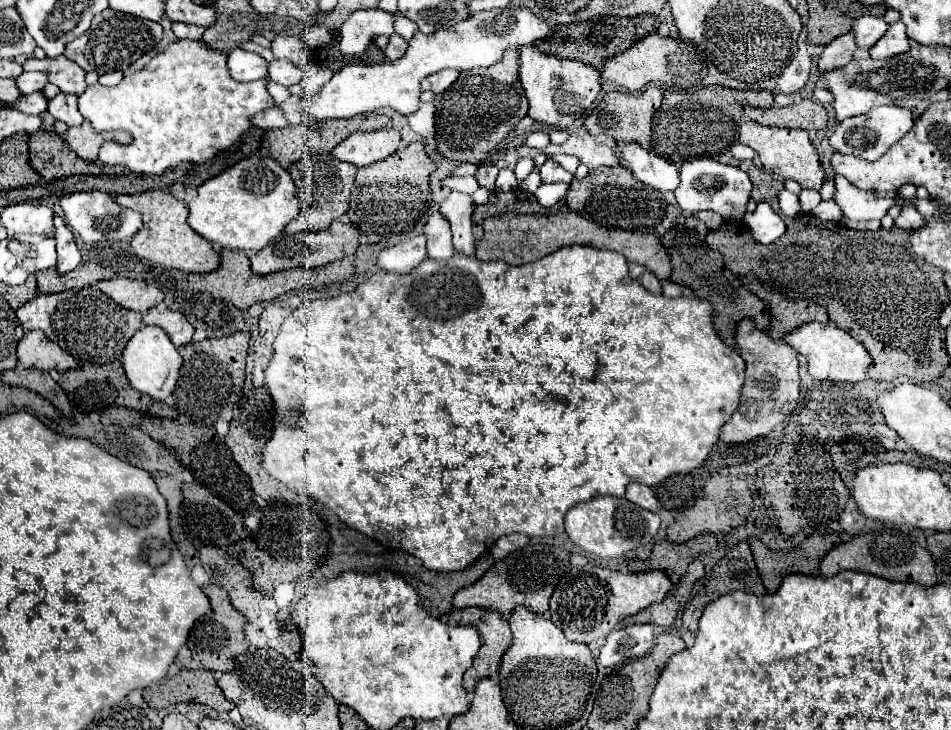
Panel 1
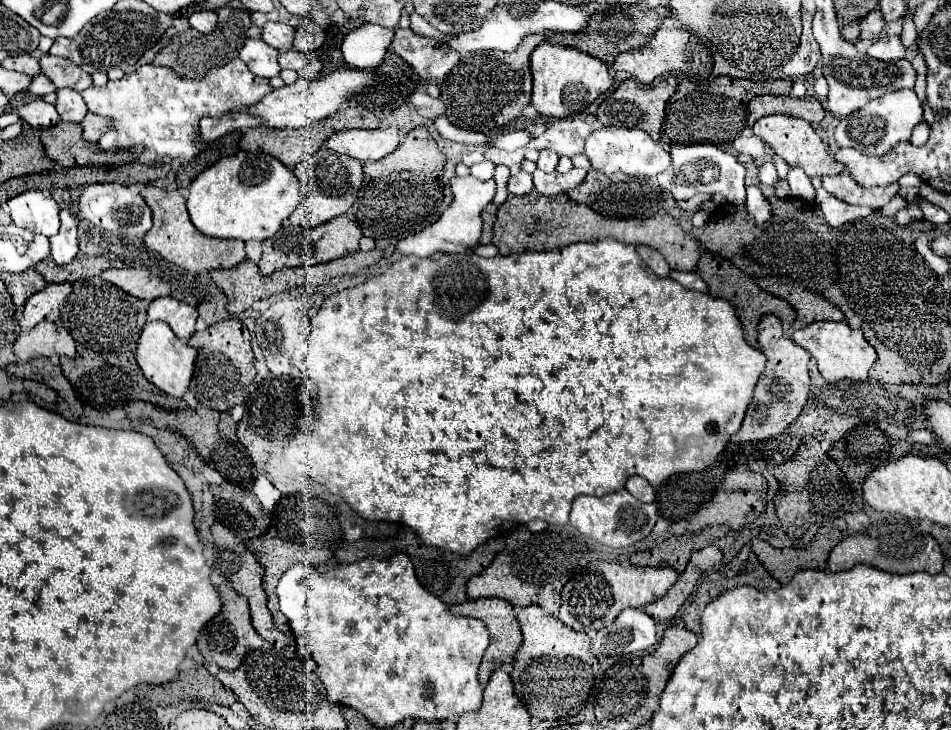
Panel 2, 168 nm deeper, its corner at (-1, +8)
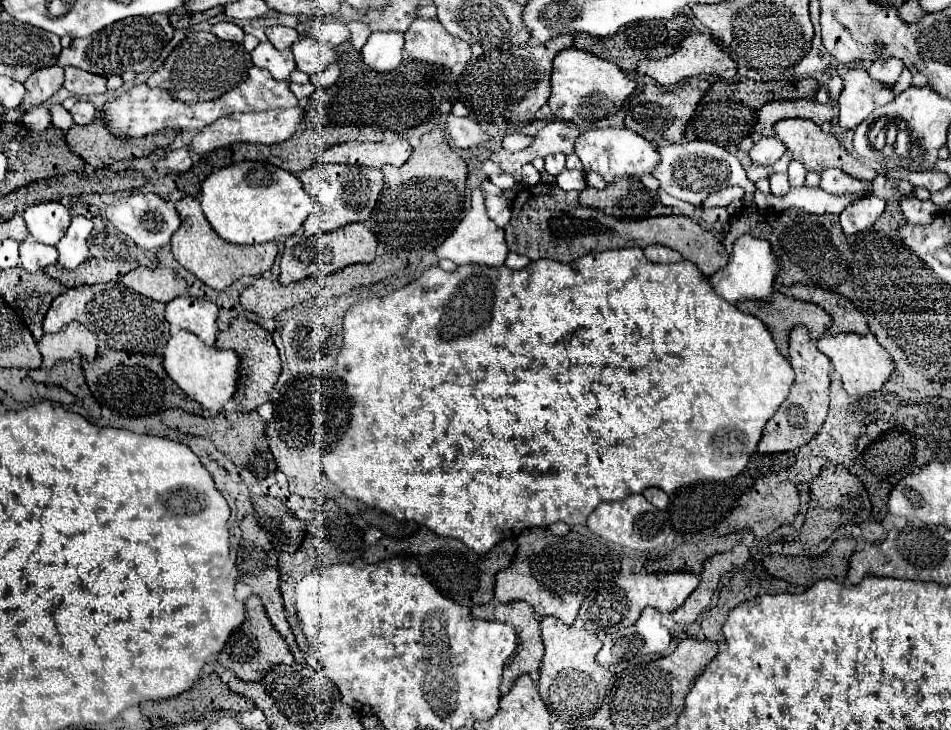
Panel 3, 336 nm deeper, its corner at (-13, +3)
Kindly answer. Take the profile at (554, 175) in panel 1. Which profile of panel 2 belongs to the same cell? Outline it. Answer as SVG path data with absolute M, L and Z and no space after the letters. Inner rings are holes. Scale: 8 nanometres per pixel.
M541 151L539 159L537 159L537 169L545 171L545 173L551 173L551 171L555 171L557 161L559 161L557 153L553 153L553 151Z

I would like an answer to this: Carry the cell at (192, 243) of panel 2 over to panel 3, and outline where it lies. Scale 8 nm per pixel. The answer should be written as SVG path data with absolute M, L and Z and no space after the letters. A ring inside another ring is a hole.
M183 198L175 204L179 216L183 216L181 226L173 232L171 238L171 252L175 256L175 260L189 270L191 274L195 274L203 284L215 288L215 290L223 290L229 284L233 284L235 278L241 276L261 276L263 272L267 272L277 256L277 244L275 242L267 242L254 245L237 245L229 244L225 240L221 240L209 226L209 222L205 220L201 208L199 208L199 200L197 198Z

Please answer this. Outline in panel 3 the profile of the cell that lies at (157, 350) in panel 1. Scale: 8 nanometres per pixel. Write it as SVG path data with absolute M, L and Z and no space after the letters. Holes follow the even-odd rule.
M187 330L171 334L163 352L163 366L169 378L173 378L173 382L189 398L209 410L221 410L231 400L237 384L237 364L239 358L233 350L217 350L213 346L207 346Z

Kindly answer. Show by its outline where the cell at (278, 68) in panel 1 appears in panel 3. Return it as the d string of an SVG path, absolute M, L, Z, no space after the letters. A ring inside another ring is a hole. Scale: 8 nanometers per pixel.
M303 36L295 46L293 46L297 70L313 76L315 72L325 70L329 64L337 60L337 50L331 48L329 44L321 44L313 36Z

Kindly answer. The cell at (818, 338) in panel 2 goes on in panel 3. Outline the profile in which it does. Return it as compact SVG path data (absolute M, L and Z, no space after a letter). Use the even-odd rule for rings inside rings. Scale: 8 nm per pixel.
M853 332L825 334L815 342L815 346L817 346L817 350L821 350L825 356L831 358L833 368L841 374L841 382L843 382L843 388L847 390L847 394L867 396L871 392L877 392L883 388L883 384L895 370L893 358L887 354L887 350L883 350L883 346L875 340L873 334L867 334L867 336L853 334Z

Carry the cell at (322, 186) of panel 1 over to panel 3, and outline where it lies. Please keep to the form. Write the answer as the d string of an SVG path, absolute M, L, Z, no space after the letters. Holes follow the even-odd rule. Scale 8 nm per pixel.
M317 164L299 174L303 188L319 202L319 210L305 218L305 234L323 234L337 230L351 222L365 222L383 188L383 172L369 170L365 166L337 166L337 164Z

